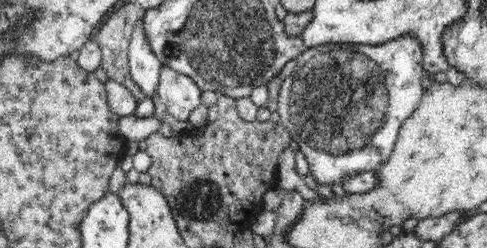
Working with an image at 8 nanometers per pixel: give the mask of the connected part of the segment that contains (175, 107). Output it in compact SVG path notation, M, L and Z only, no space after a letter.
M162 68L157 95L167 111L179 121L188 121L190 115L202 101L202 90L192 78L179 74L170 68Z

